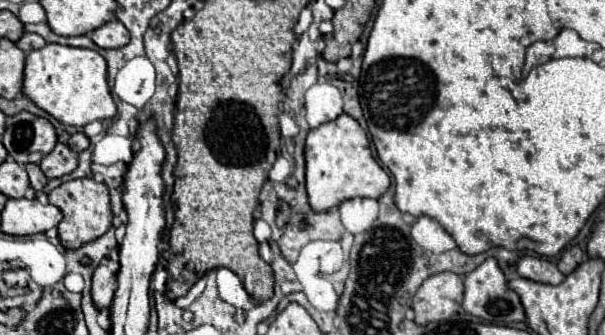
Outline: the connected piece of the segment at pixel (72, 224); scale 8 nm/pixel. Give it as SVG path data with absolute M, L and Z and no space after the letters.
M78 178L78 180L70 180L60 184L58 188L54 188L48 194L50 204L58 206L64 214L62 222L58 224L58 236L60 236L60 244L66 250L76 250L78 246L92 242L96 238L100 238L110 226L112 226L112 208L110 208L110 194L104 182L96 182L94 178Z

